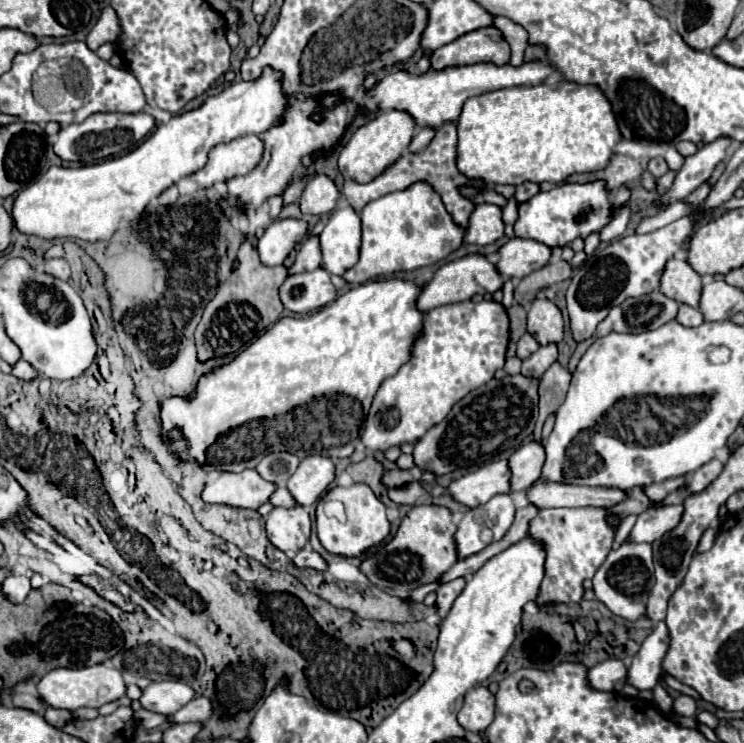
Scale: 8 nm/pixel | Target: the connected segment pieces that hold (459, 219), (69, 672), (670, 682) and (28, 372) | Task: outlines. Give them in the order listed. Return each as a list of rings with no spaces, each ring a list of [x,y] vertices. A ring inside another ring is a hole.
[[[447,122],[443,124],[437,132],[435,132],[435,138],[431,140],[431,144],[417,152],[417,154],[403,154],[393,166],[389,166],[381,176],[377,176],[373,182],[369,184],[357,184],[353,180],[345,180],[345,186],[343,186],[343,196],[345,200],[355,208],[355,212],[359,214],[363,210],[363,206],[371,200],[377,200],[385,194],[391,194],[391,192],[397,192],[397,190],[405,190],[409,188],[411,184],[415,182],[427,182],[443,200],[445,204],[445,210],[449,212],[451,220],[461,226],[461,228],[467,228],[469,226],[469,216],[475,208],[475,204],[465,198],[459,188],[461,186],[475,186],[475,188],[485,188],[483,180],[471,180],[467,176],[463,176],[459,170],[457,170],[457,128],[453,122]]]
[[[97,664],[97,666],[89,666],[89,668],[57,668],[55,672],[49,672],[47,676],[41,678],[41,682],[37,684],[37,690],[39,690],[41,700],[47,706],[65,708],[65,710],[77,710],[83,706],[99,708],[99,706],[103,706],[107,702],[115,702],[127,694],[127,686],[125,686],[121,672],[111,666],[105,666],[105,664]]]
[[[664,674],[662,676],[662,680],[666,683],[670,688],[681,692],[682,694],[689,695],[696,700],[701,700],[701,696],[693,690],[691,687],[679,682],[679,680],[669,676],[668,674]]]
[[[19,360],[19,364],[13,366],[13,374],[15,374],[17,378],[21,378],[21,380],[33,380],[33,378],[37,376],[35,368],[33,368],[29,362],[25,362],[25,360]]]

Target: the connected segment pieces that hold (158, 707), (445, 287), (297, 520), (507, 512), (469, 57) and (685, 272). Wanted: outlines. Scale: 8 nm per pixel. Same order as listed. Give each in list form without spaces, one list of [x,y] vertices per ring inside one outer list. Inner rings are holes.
[[[177,680],[151,682],[143,690],[141,706],[145,710],[151,710],[151,712],[157,712],[163,716],[173,716],[193,698],[195,698],[195,690],[185,682],[177,682]]]
[[[469,254],[469,256],[463,256],[463,258],[457,258],[445,266],[441,266],[435,276],[427,282],[427,286],[423,288],[419,300],[417,300],[417,306],[421,312],[429,312],[437,306],[443,306],[443,304],[451,304],[451,302],[463,302],[463,300],[469,300],[471,296],[475,294],[493,294],[497,290],[503,288],[503,276],[499,274],[497,266],[493,262],[489,262],[485,256],[479,256],[479,254]]]
[[[303,506],[275,508],[267,518],[267,538],[281,552],[299,552],[311,536],[311,520]]]
[[[497,494],[487,504],[471,508],[455,534],[459,558],[481,552],[489,540],[483,540],[483,530],[491,532],[491,542],[497,542],[505,536],[515,518],[515,504],[509,494]]]
[[[479,28],[431,52],[431,68],[443,70],[449,66],[465,66],[477,62],[507,64],[511,48],[503,34],[495,28]]]
[[[686,250],[682,251],[673,257],[673,260],[667,262],[667,268],[661,278],[661,292],[681,304],[689,304],[693,308],[699,308],[701,276],[691,268],[686,254]]]

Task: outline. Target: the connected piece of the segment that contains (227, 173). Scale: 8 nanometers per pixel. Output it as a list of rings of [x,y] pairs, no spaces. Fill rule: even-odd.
[[[241,136],[239,140],[231,140],[231,144],[215,146],[205,168],[195,172],[191,178],[203,188],[209,188],[215,182],[251,172],[261,162],[261,156],[263,140],[259,136]]]

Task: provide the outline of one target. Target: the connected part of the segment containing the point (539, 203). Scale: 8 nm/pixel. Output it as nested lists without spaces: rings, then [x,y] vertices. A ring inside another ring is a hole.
[[[589,182],[589,184],[561,184],[549,192],[539,192],[531,200],[519,204],[519,220],[514,224],[515,236],[543,242],[551,248],[567,246],[577,236],[587,238],[591,232],[599,232],[609,222],[609,194],[603,190],[603,182]]]

